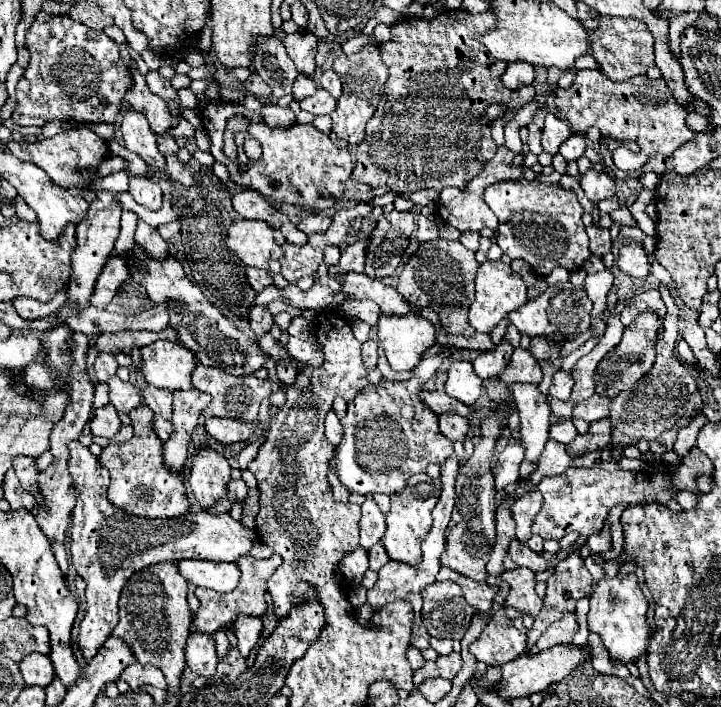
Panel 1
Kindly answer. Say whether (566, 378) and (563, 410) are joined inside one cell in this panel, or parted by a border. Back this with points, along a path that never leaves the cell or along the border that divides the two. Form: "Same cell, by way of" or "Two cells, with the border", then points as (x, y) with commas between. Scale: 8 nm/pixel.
Two cells, with the border (549, 396), (559, 399), (560, 401), (567, 401), (570, 400), (572, 397)

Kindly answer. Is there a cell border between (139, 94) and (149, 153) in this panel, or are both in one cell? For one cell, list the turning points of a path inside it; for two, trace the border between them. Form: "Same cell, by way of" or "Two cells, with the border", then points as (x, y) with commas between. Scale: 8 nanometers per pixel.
Two cells, with the border (130, 108), (135, 109), (136, 111), (138, 111), (138, 113), (142, 113), (142, 115), (146, 117), (157, 140)

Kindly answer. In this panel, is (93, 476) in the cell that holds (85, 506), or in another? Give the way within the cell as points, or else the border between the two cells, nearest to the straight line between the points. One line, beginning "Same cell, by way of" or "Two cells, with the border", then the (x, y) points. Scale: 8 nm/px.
Same cell, by way of (86, 492)

